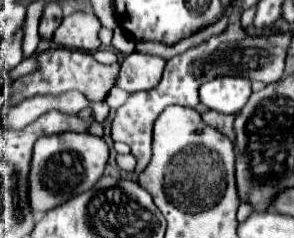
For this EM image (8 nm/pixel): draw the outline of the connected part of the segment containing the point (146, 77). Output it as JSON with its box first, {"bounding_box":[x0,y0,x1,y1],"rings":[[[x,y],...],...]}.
{"bounding_box":[116,51,166,93],"rings":[[[134,51],[120,63],[120,73],[116,77],[116,87],[126,93],[146,91],[160,83],[166,61],[158,55],[148,55]]]}

